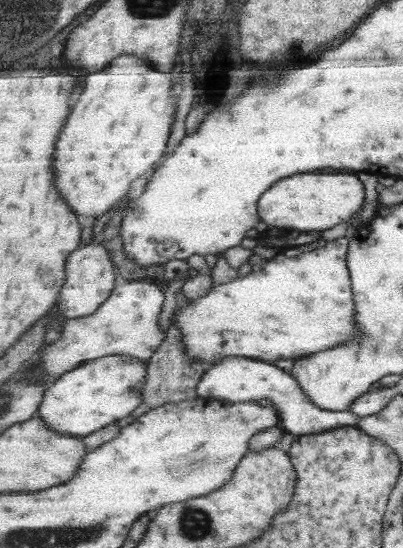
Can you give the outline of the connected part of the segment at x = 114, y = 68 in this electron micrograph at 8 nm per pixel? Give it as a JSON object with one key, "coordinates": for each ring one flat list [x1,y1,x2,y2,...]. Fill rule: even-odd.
{"coordinates":[[122,55,113,61,113,65,105,71,101,71,101,75,93,75,93,79,89,79,89,91,83,91,79,101,73,107,73,115,69,115,69,123,65,123,65,131,61,131,61,143,57,143,57,187,61,187,61,195,65,195,65,201,71,205,78,215,86,215,89,217,105,217,109,213,113,205,124,200,123,197,129,193,129,187,139,179,141,175,153,175,153,171,157,171,157,161,165,151,165,141,169,135,169,125,171,125,171,115,173,115,173,105,171,99,167,97,167,89,169,89,169,81,163,81,163,91,157,91,157,68,155,65,149,64,149,61,139,59,136,55]]}

